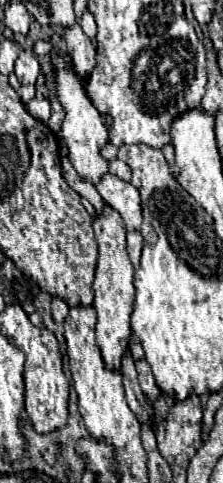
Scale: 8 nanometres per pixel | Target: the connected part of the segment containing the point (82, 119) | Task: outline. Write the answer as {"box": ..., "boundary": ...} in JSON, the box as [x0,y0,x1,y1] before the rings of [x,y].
{"box":[51,54,131,184],"boundary":[[[53,54],[51,56],[51,62],[57,68],[57,76],[55,76],[57,96],[61,100],[61,106],[65,108],[65,120],[63,120],[61,130],[59,130],[57,136],[61,140],[65,140],[65,144],[69,148],[69,160],[71,160],[73,168],[79,172],[81,178],[85,178],[85,180],[89,180],[93,184],[97,184],[99,178],[105,172],[115,172],[121,180],[129,180],[131,178],[131,170],[129,170],[129,166],[125,162],[121,162],[121,160],[107,162],[99,154],[99,144],[105,144],[107,142],[107,124],[109,124],[109,118],[101,116],[95,110],[95,106],[89,102],[89,96],[85,94],[85,88],[83,88],[83,78],[77,76],[71,70],[71,64],[69,64],[69,58],[67,56]]]}

